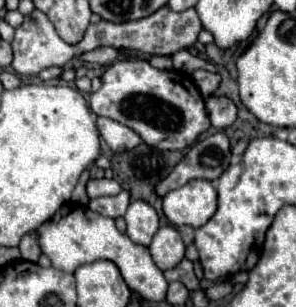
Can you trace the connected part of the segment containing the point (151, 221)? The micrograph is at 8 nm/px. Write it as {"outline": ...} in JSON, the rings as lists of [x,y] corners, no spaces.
{"outline":[[[133,201],[125,213],[127,235],[137,245],[149,245],[159,229],[157,211],[145,201]]]}

